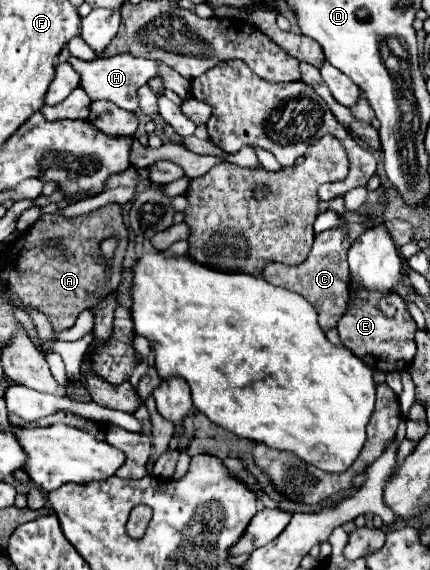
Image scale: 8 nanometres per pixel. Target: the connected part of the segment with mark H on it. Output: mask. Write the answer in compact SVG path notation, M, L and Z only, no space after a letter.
M116 54L112 58L96 58L92 62L70 58L68 62L76 68L76 72L82 78L80 88L90 92L90 96L94 96L94 100L110 100L130 112L138 110L138 88L142 84L146 84L146 80L150 80L158 70L158 62L142 60L142 58L126 56L126 54Z

